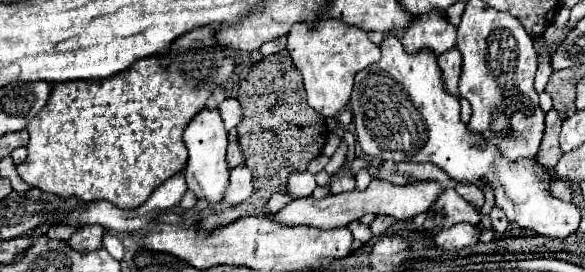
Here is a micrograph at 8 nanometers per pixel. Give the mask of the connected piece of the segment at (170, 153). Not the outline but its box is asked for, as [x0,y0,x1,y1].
[17,26,235,210]

